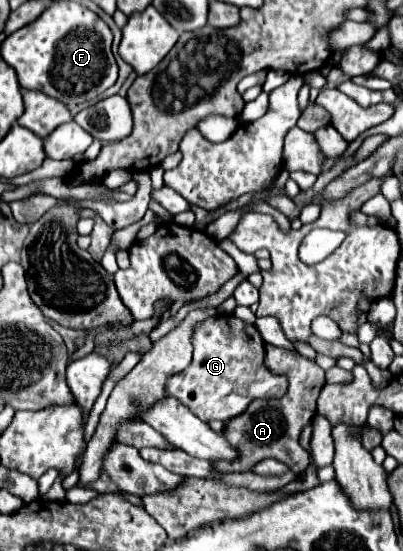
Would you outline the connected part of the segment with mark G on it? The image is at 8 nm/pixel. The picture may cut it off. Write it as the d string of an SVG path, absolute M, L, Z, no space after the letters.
M219 314L215 318L199 322L199 326L195 326L193 330L191 340L193 340L193 362L185 370L171 374L165 382L165 388L169 396L175 396L179 402L183 402L203 422L209 420L227 422L235 414L241 414L253 398L279 398L287 392L289 386L287 376L273 374L265 364L265 342L255 324L247 324L233 314Z

